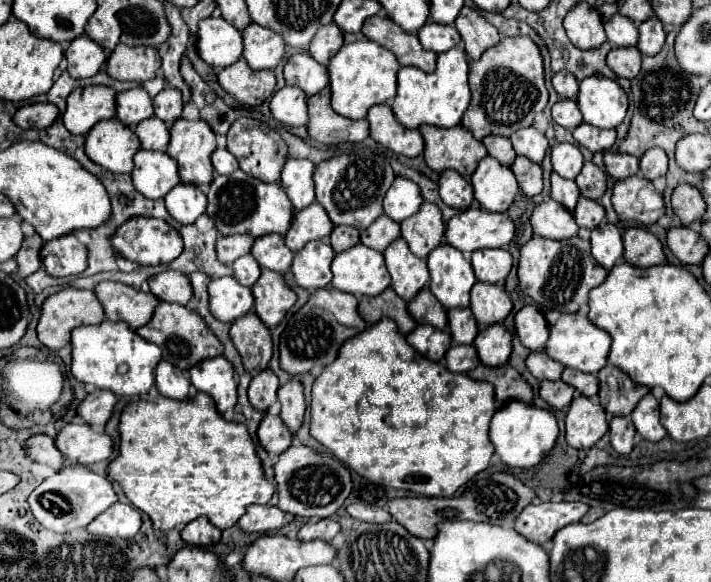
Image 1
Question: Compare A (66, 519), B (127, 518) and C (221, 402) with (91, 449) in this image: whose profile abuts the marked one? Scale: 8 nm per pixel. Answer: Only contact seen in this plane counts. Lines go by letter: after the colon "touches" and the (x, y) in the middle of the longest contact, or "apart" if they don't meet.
A: touches (77, 464)
B: apart
C: apart

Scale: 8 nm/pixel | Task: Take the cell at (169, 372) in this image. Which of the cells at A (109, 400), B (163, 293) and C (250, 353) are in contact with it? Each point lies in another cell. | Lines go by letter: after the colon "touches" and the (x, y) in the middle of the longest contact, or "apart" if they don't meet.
A: apart
B: apart
C: apart

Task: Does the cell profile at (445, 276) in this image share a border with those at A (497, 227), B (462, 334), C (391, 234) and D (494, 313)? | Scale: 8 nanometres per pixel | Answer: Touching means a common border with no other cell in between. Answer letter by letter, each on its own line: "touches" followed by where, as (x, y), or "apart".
A: touches (455, 248)
B: touches (458, 307)
C: apart
D: touches (469, 293)

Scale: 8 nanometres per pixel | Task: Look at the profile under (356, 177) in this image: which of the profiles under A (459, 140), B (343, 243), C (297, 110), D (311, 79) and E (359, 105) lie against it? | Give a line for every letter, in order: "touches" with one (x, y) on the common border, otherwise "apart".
A: apart
B: touches (348, 225)
C: apart
D: apart
E: apart

